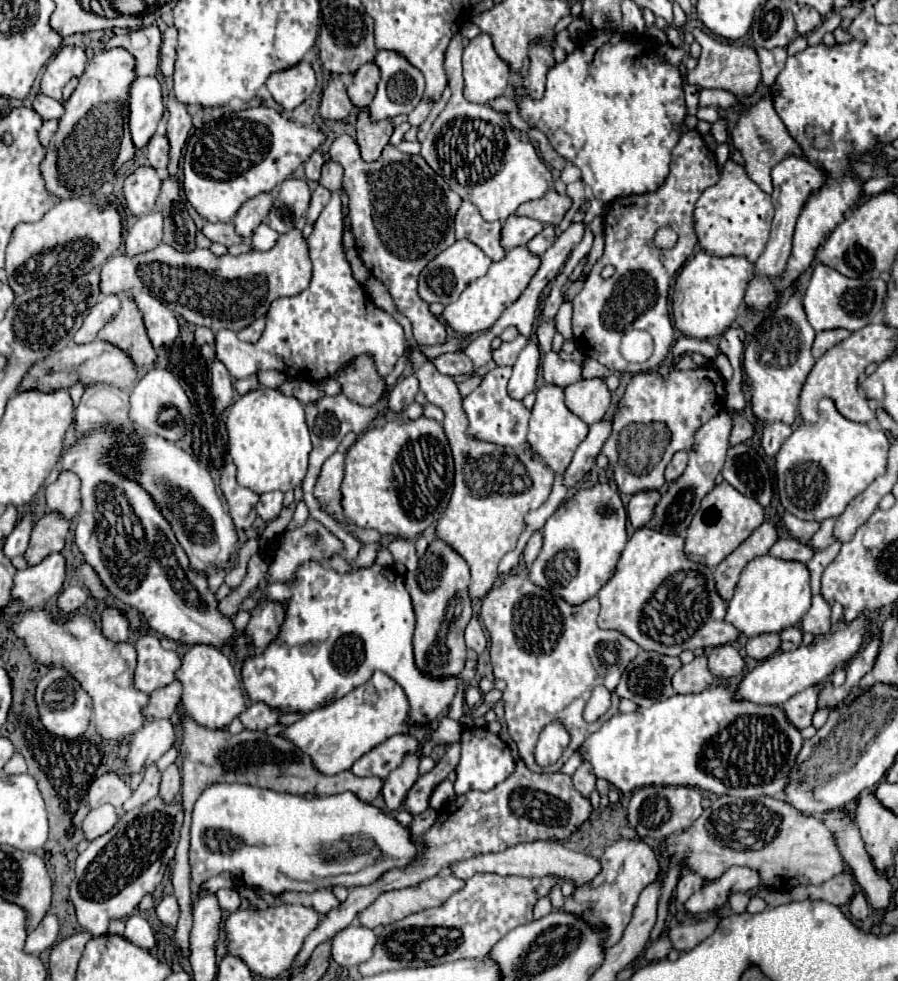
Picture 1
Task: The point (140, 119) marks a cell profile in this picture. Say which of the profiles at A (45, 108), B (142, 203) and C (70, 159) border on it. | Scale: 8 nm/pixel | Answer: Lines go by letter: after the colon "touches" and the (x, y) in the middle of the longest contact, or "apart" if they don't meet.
A: apart
B: apart
C: touches (128, 116)

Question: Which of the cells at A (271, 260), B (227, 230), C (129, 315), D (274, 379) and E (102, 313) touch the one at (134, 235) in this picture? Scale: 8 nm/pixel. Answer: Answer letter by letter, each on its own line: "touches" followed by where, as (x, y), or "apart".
A: touches (142, 252)
B: apart
C: apart
D: apart
E: apart

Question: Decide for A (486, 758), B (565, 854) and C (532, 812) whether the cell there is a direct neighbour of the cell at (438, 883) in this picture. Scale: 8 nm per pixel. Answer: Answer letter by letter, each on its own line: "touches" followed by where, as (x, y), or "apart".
A: apart
B: touches (455, 875)
C: touches (398, 888)

